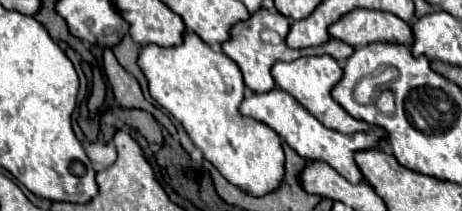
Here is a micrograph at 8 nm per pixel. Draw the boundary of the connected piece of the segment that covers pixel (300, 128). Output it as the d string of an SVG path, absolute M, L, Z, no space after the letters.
M272 88L270 92L248 92L246 98L240 104L240 112L244 116L250 116L250 118L270 126L304 160L322 160L328 166L332 166L342 178L346 178L348 182L354 182L354 184L364 180L358 166L356 166L356 162L354 162L354 152L376 148L378 142L386 136L384 130L378 128L378 126L374 126L370 132L354 132L354 134L342 134L338 130L326 128L322 122L318 122L306 108L302 108L282 88Z

